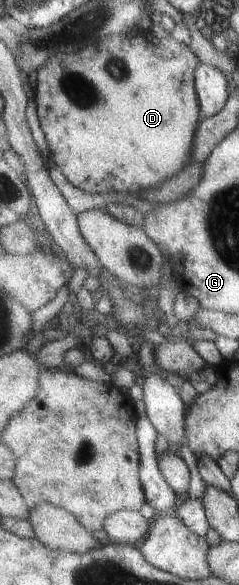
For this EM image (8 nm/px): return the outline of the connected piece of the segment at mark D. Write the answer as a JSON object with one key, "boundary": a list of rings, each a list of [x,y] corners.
{"boundary":[[[150,28],[139,31],[134,37],[113,34],[101,38],[96,44],[87,46],[80,53],[72,53],[70,56],[56,55],[48,63],[44,63],[37,72],[37,85],[34,90],[37,114],[40,120],[47,144],[50,148],[50,157],[61,168],[65,178],[73,185],[90,194],[105,192],[128,192],[129,194],[144,194],[144,191],[160,184],[162,180],[169,179],[178,174],[193,156],[193,142],[202,119],[199,96],[195,87],[195,72],[201,60],[193,48],[182,42],[178,42],[170,34],[163,39],[154,35]]]}

